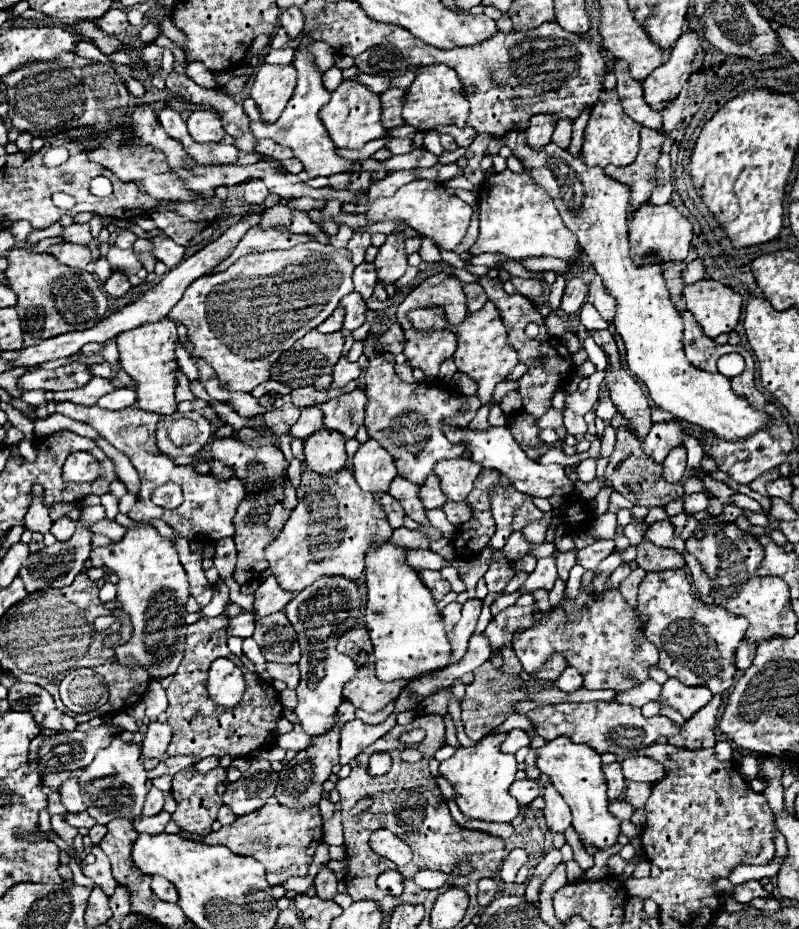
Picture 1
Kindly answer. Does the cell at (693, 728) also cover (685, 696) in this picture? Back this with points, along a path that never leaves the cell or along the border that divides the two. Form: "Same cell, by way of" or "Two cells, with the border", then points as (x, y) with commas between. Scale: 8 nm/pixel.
Two cells, with the border (686, 721), (703, 706), (706, 706), (711, 701), (712, 695)

